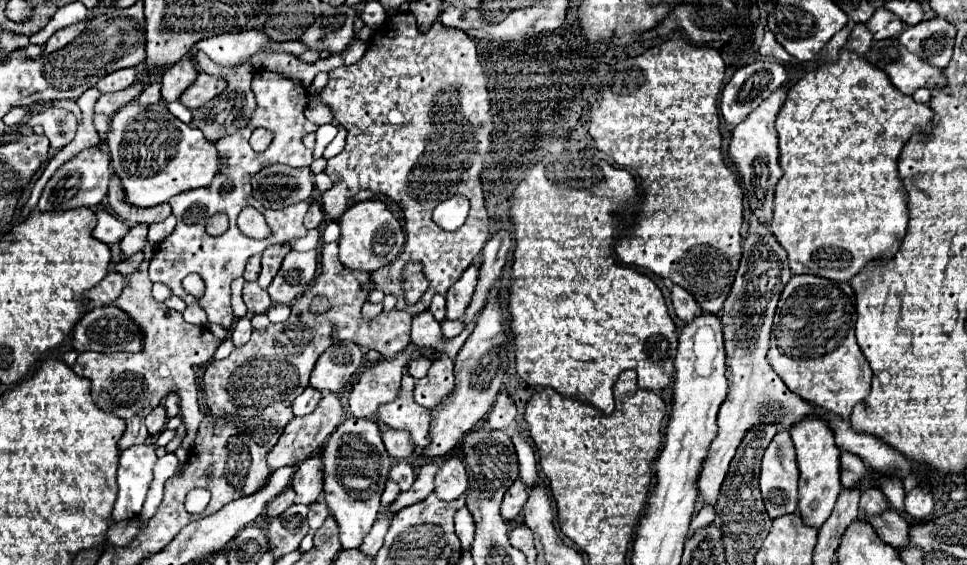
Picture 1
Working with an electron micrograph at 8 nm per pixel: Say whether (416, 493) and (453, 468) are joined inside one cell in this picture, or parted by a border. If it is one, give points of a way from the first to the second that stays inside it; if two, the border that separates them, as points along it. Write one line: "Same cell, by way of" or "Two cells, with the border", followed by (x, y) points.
Two cells, with the border (433, 493), (435, 474), (437, 473), (437, 470), (439, 470), (439, 468), (443, 465), (443, 462), (445, 462), (445, 460), (448, 460), (451, 456)

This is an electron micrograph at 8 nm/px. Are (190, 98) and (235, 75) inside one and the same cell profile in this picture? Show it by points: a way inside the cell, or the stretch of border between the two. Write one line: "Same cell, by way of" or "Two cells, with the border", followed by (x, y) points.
Two cells, with the border (191, 111), (204, 106), (209, 100), (216, 98), (228, 86), (225, 78), (198, 71)

